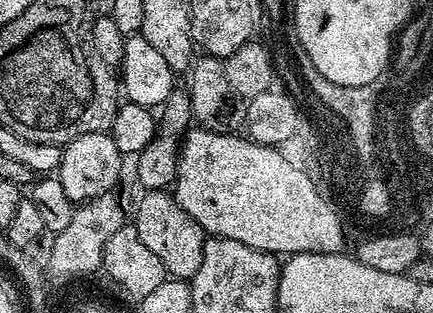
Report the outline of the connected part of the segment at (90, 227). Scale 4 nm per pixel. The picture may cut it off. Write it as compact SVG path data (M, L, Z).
M110 192L93 198L90 202L80 203L71 216L71 224L67 224L63 232L52 235L50 254L53 275L74 280L101 270L103 248L107 248L107 240L111 240L111 236L115 236L115 232L119 232L119 228L127 222L127 214L121 211L115 195L116 193Z

